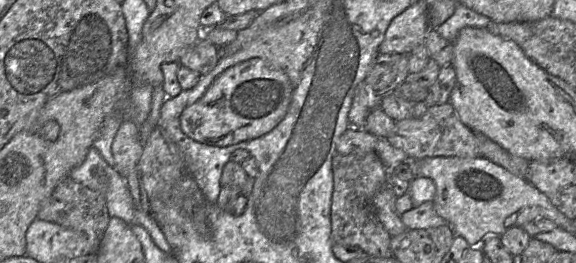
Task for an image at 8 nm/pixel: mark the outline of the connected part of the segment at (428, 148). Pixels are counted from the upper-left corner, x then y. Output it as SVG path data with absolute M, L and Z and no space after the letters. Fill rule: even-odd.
M450 102L429 107L427 112L419 118L411 117L395 122L395 131L388 141L393 147L401 149L415 159L481 157L475 133L462 123Z

